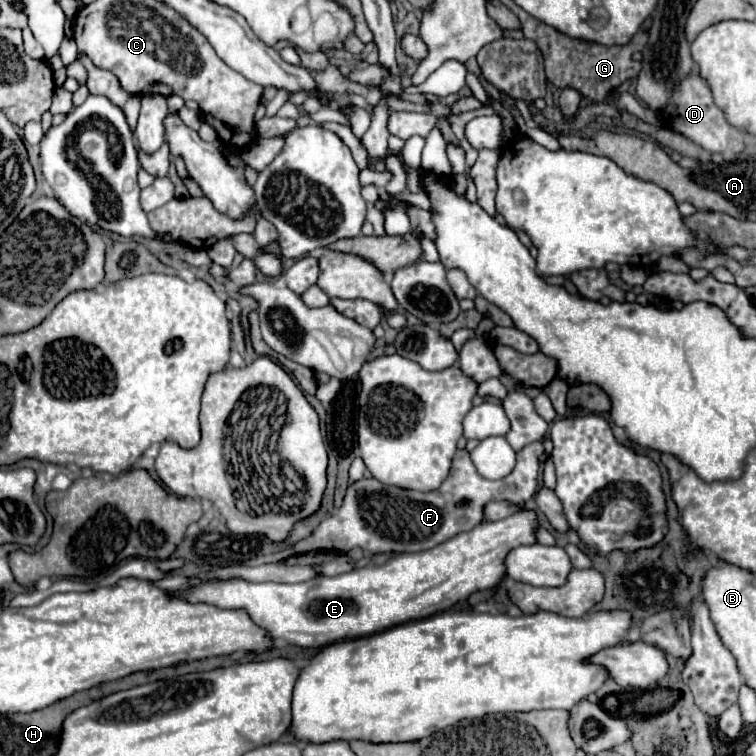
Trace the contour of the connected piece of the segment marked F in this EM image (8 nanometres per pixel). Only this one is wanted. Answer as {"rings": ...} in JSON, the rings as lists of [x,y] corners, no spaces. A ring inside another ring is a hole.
{"rings":[[[533,442],[517,452],[515,470],[501,480],[487,480],[477,474],[469,452],[457,450],[453,458],[453,466],[445,482],[439,490],[419,492],[405,490],[399,486],[387,486],[377,482],[377,478],[361,478],[349,484],[343,504],[329,514],[307,538],[297,542],[295,546],[287,546],[269,556],[261,556],[259,562],[281,562],[289,556],[299,556],[311,550],[325,552],[349,552],[353,548],[361,548],[369,554],[385,554],[385,552],[423,552],[429,550],[459,532],[471,530],[473,526],[483,522],[483,506],[495,500],[511,500],[515,504],[525,504],[537,492],[537,472],[539,472],[539,456],[543,454],[543,444]]]}

